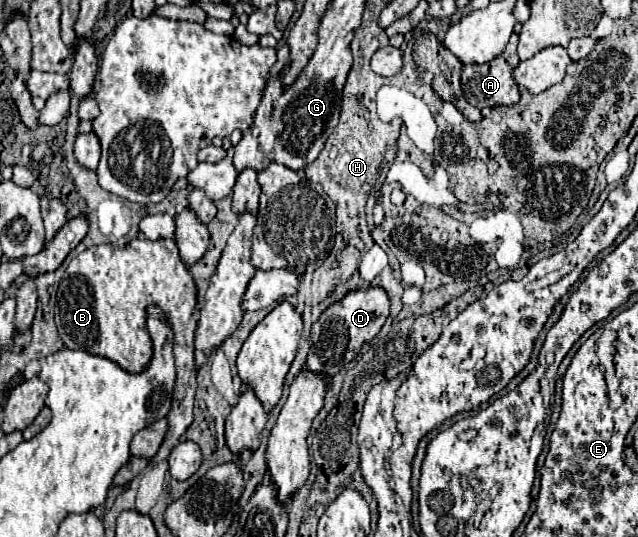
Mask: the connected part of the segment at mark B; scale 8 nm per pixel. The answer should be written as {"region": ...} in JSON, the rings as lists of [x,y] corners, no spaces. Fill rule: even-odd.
{"region":[[[135,238],[125,248],[115,248],[111,244],[91,246],[69,262],[65,274],[67,278],[57,290],[55,308],[55,324],[63,344],[71,350],[85,350],[109,358],[131,374],[143,372],[153,356],[153,342],[147,330],[147,308],[157,306],[163,310],[163,320],[169,322],[175,334],[173,356],[177,368],[173,404],[167,418],[169,432],[153,458],[155,462],[165,460],[193,422],[197,390],[197,368],[193,358],[193,336],[197,330],[193,312],[197,304],[197,286],[179,258],[175,240],[163,238],[151,242],[147,238]]]}

